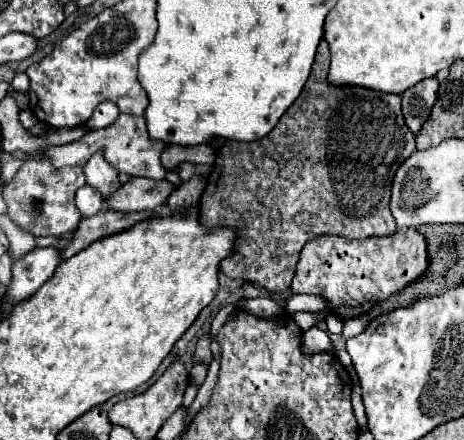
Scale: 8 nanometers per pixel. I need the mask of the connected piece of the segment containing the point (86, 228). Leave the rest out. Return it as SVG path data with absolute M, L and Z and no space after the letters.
M102 210L92 218L82 218L74 236L70 238L68 246L60 252L60 260L66 260L86 246L90 246L94 240L100 240L104 236L122 232L136 222L142 222L150 218L154 212L118 212L118 210Z

